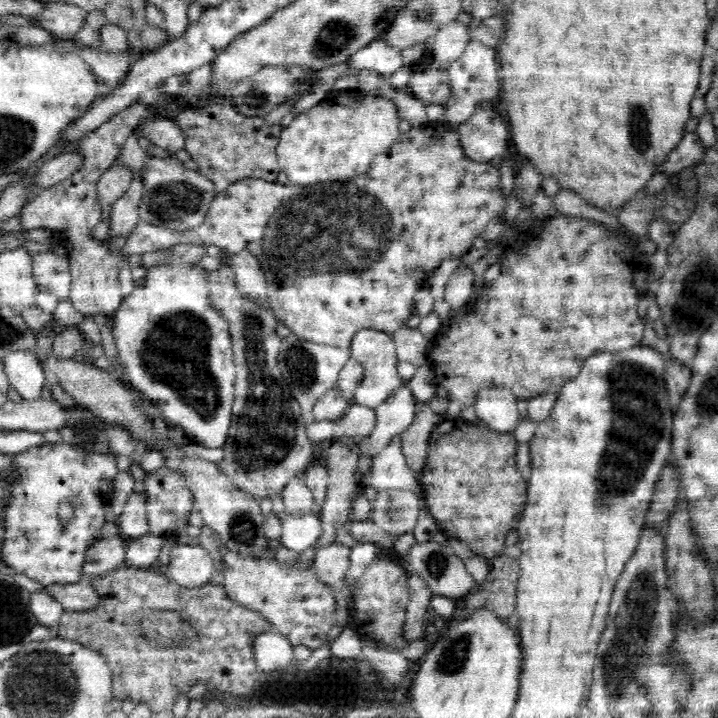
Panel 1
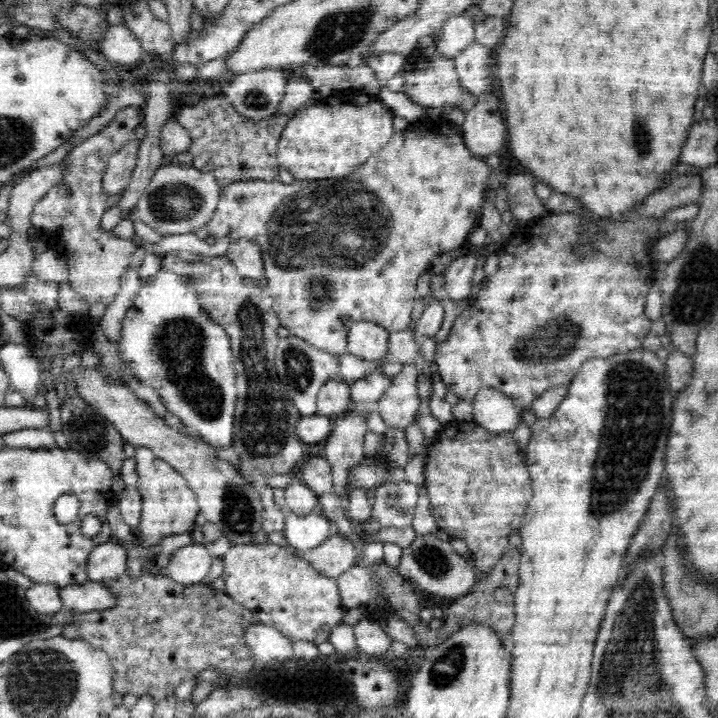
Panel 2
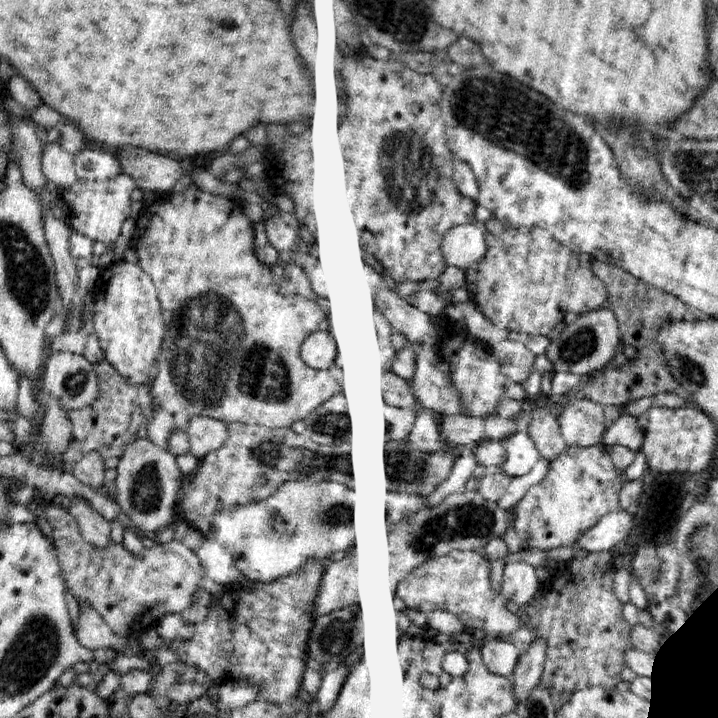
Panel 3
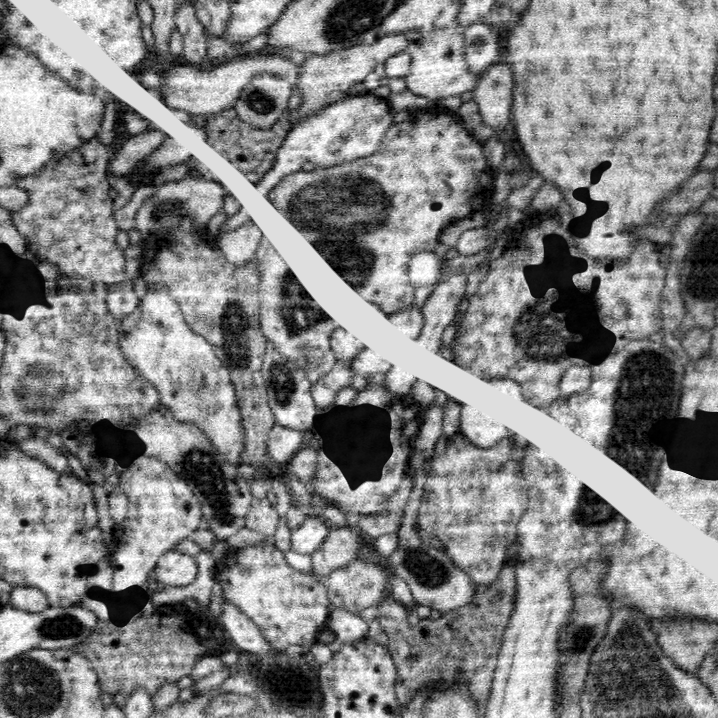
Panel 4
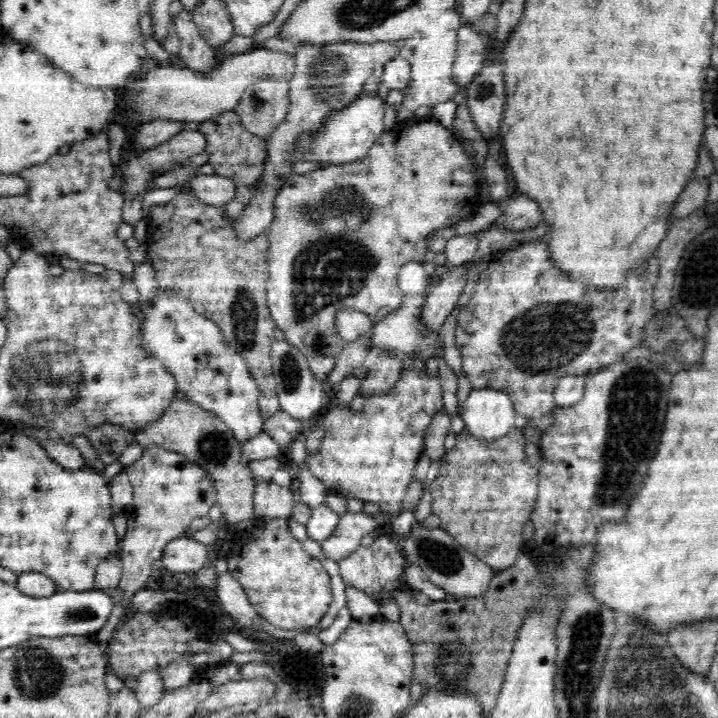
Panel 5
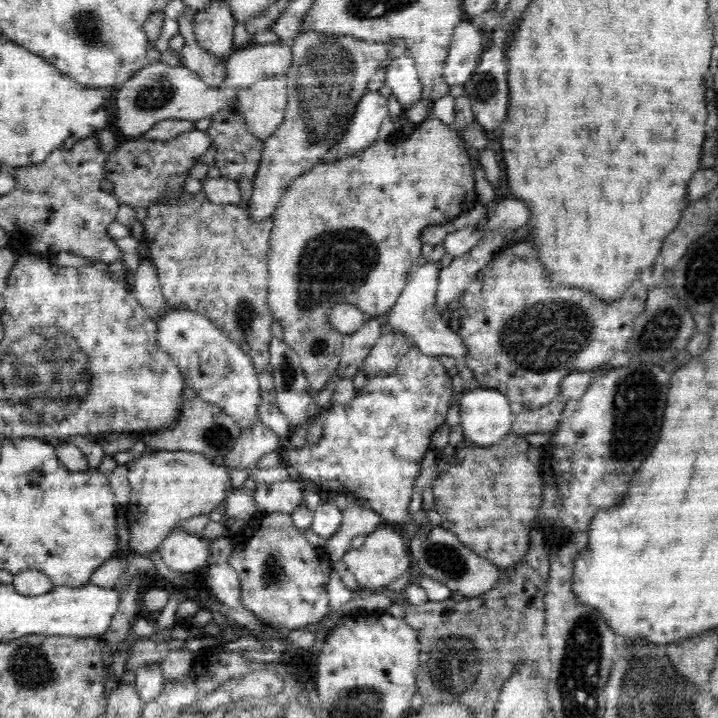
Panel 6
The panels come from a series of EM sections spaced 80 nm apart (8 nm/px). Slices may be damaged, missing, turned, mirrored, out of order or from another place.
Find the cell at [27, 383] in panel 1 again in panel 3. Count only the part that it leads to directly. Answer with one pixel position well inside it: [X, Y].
[229, 695]

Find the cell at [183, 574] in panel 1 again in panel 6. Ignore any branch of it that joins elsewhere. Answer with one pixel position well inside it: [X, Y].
[183, 552]

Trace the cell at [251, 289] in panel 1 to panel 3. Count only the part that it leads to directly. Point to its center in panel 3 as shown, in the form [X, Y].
[206, 433]

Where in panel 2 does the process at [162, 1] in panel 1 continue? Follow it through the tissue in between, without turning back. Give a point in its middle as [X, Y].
[180, 7]

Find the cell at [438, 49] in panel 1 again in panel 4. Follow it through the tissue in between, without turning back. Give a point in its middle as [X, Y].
[475, 5]

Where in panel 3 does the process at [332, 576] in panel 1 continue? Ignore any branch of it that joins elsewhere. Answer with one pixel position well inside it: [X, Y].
[544, 430]

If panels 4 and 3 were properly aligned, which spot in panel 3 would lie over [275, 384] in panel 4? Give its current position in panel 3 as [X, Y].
[335, 434]

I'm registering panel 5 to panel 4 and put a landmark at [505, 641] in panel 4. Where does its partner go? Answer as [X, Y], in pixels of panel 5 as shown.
[517, 627]

